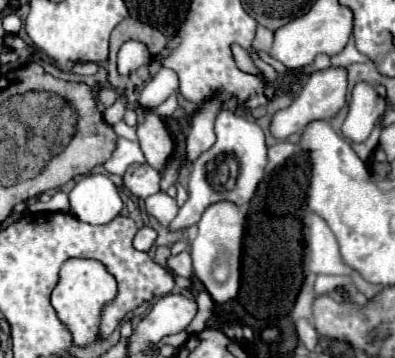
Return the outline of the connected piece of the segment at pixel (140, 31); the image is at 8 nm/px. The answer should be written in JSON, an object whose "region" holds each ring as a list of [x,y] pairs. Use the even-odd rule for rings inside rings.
{"region":[[[126,17],[116,25],[116,29],[112,31],[112,39],[144,41],[152,53],[158,53],[166,45],[166,37],[154,25],[146,25],[132,17]]]}

